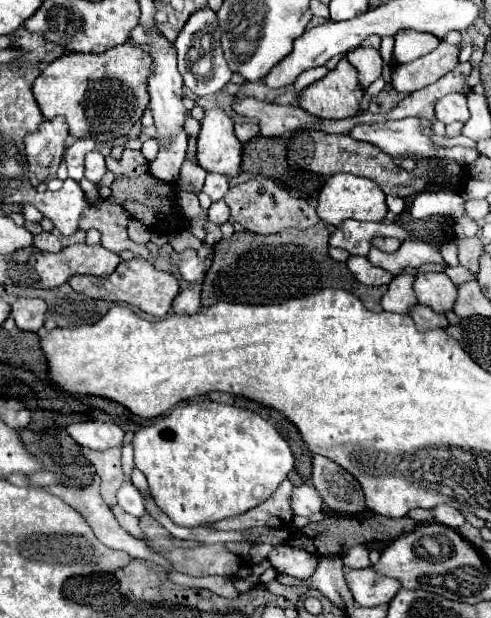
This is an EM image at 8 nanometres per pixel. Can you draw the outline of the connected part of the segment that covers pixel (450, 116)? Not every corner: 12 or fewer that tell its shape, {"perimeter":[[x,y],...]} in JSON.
{"perimeter":[[459,92],[435,102],[437,120],[467,122],[467,98]]}

